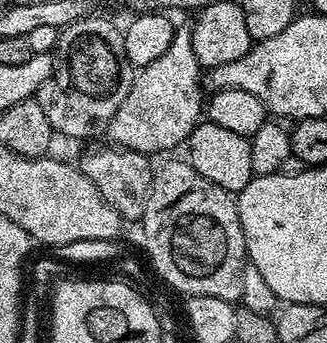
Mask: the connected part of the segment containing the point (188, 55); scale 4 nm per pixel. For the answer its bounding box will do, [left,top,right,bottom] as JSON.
[105,24,205,156]

